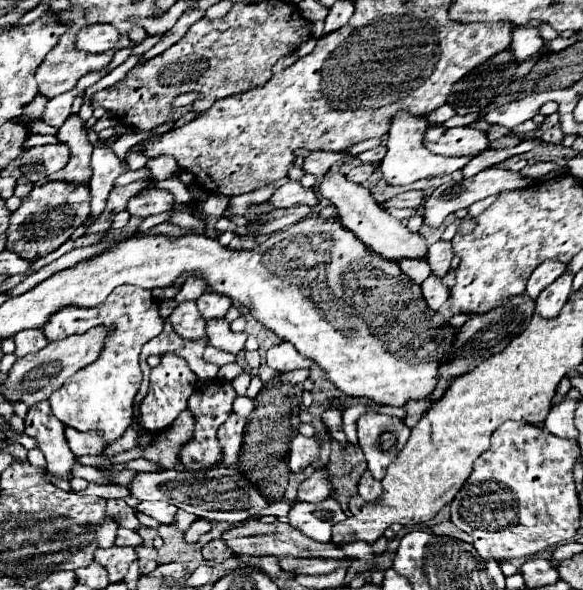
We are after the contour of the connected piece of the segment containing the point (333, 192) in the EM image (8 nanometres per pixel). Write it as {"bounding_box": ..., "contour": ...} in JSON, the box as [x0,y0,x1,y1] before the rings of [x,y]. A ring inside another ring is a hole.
{"bounding_box":[319,173,427,261],"contour":[[[327,173],[319,183],[319,193],[321,197],[329,199],[337,207],[343,227],[355,233],[355,237],[363,241],[371,251],[387,259],[393,259],[393,261],[399,261],[403,257],[425,257],[427,255],[427,243],[417,233],[411,233],[403,221],[397,221],[391,215],[387,215],[383,207],[371,197],[367,187],[347,181],[345,175],[341,173]]]}

